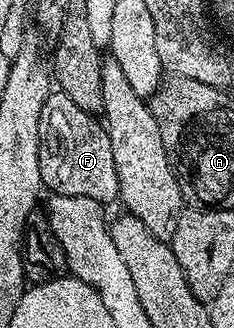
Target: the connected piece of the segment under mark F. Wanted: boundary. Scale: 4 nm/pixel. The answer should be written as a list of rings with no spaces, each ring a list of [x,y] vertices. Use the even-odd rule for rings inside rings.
[[[53,92],[46,98],[39,124],[38,156],[39,172],[46,191],[87,196],[102,204],[118,201],[121,189],[109,133],[94,115],[83,112],[71,96]]]

